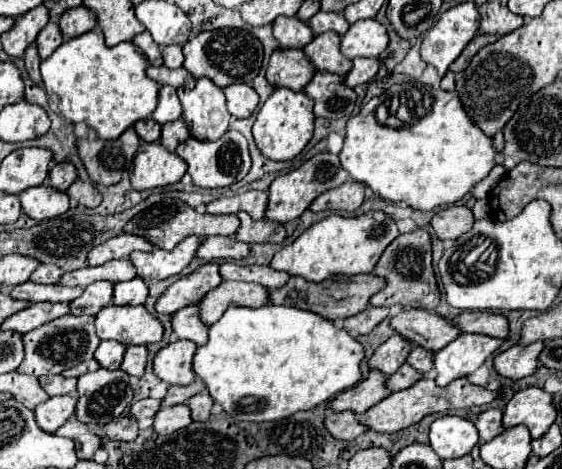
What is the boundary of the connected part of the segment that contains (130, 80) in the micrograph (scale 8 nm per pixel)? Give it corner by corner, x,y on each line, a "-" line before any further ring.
91,30
91,32
87,32
87,34
79,36
79,38
71,38
71,40
67,40
67,42
63,42
63,44
61,44
49,58
45,58
45,60
41,62
41,76
43,76
43,82
45,82
45,90
47,90
47,94
57,98
57,106
59,106
59,112
61,112
63,118
73,120
75,124
77,124
77,122
85,122
85,124
91,126
91,128
99,134
99,138
103,138
103,140
117,140
127,128
131,128
137,120
149,118
149,116
155,112
155,108
157,108
157,96
159,96
159,88
161,88
161,86
159,86
155,80
147,78
147,74
145,74
147,66
149,66
147,58
145,58
141,52
137,52
137,48
135,48
131,42
121,42
119,46
109,48
109,46
105,46
103,32
101,32
101,30

